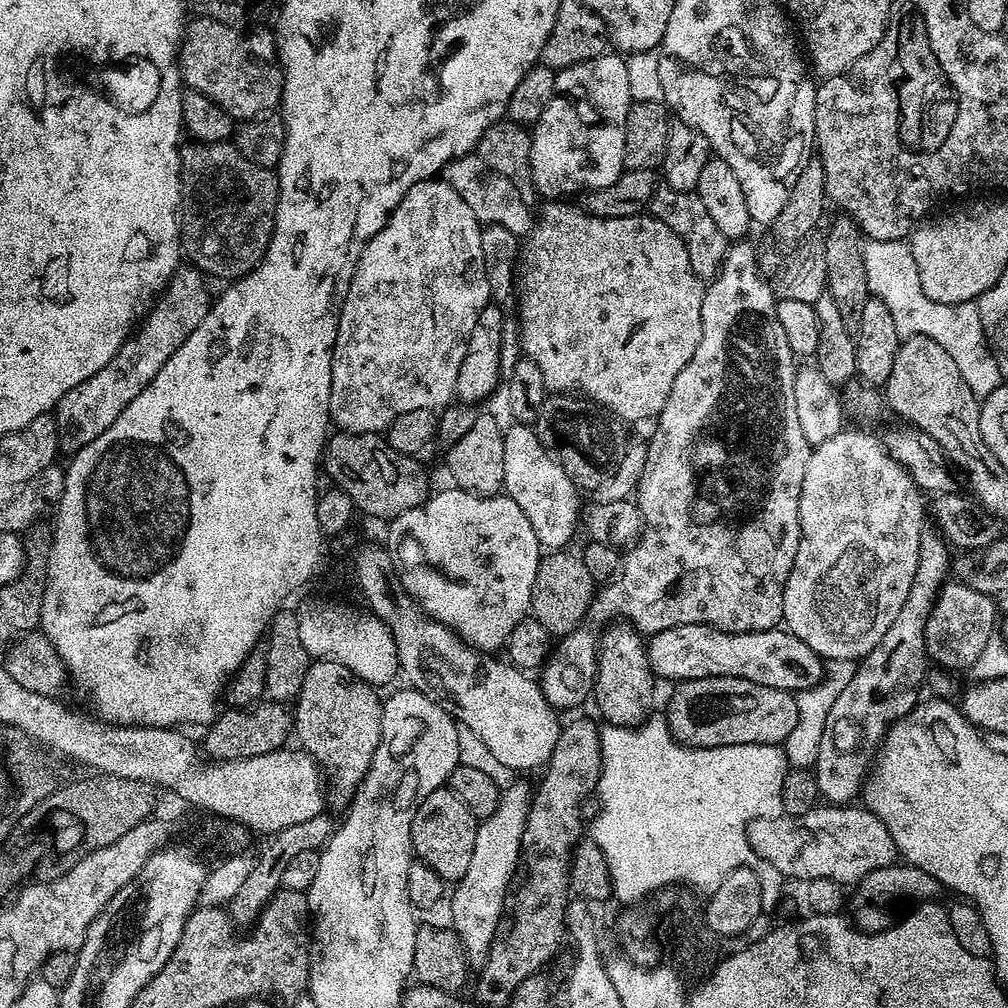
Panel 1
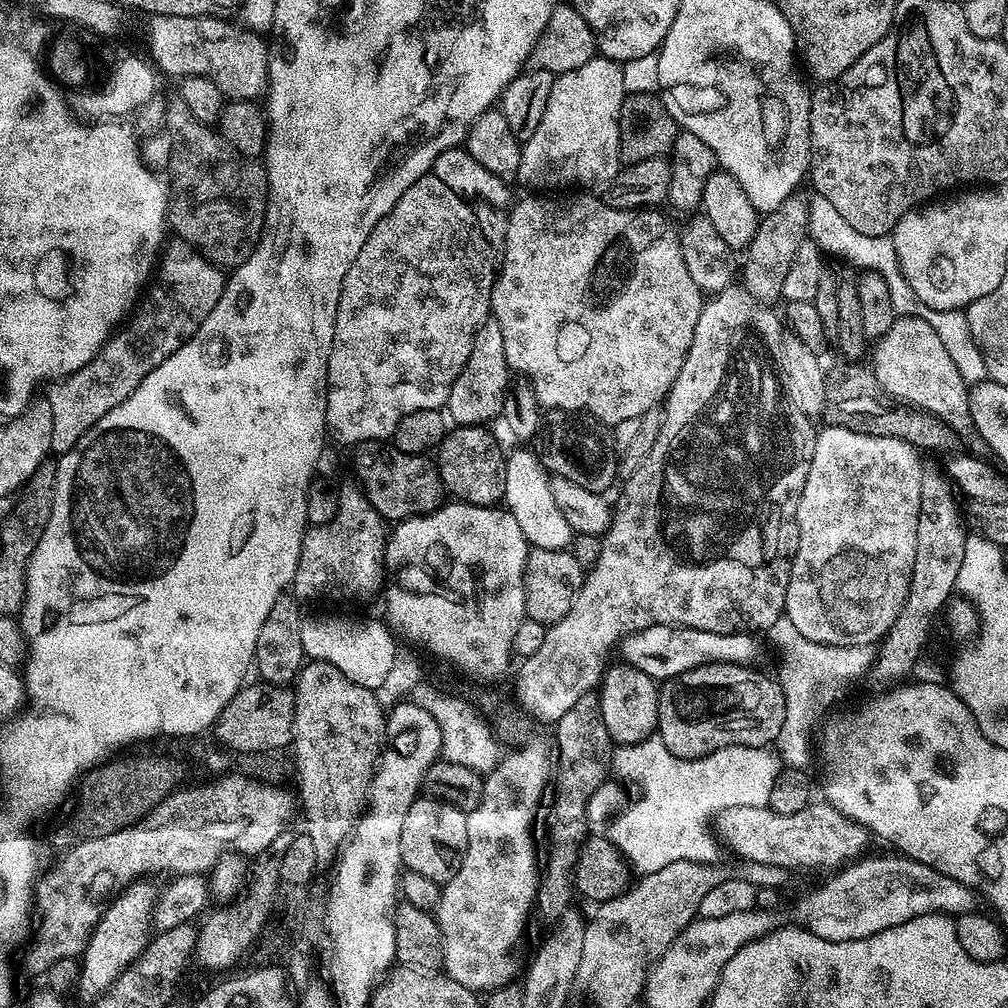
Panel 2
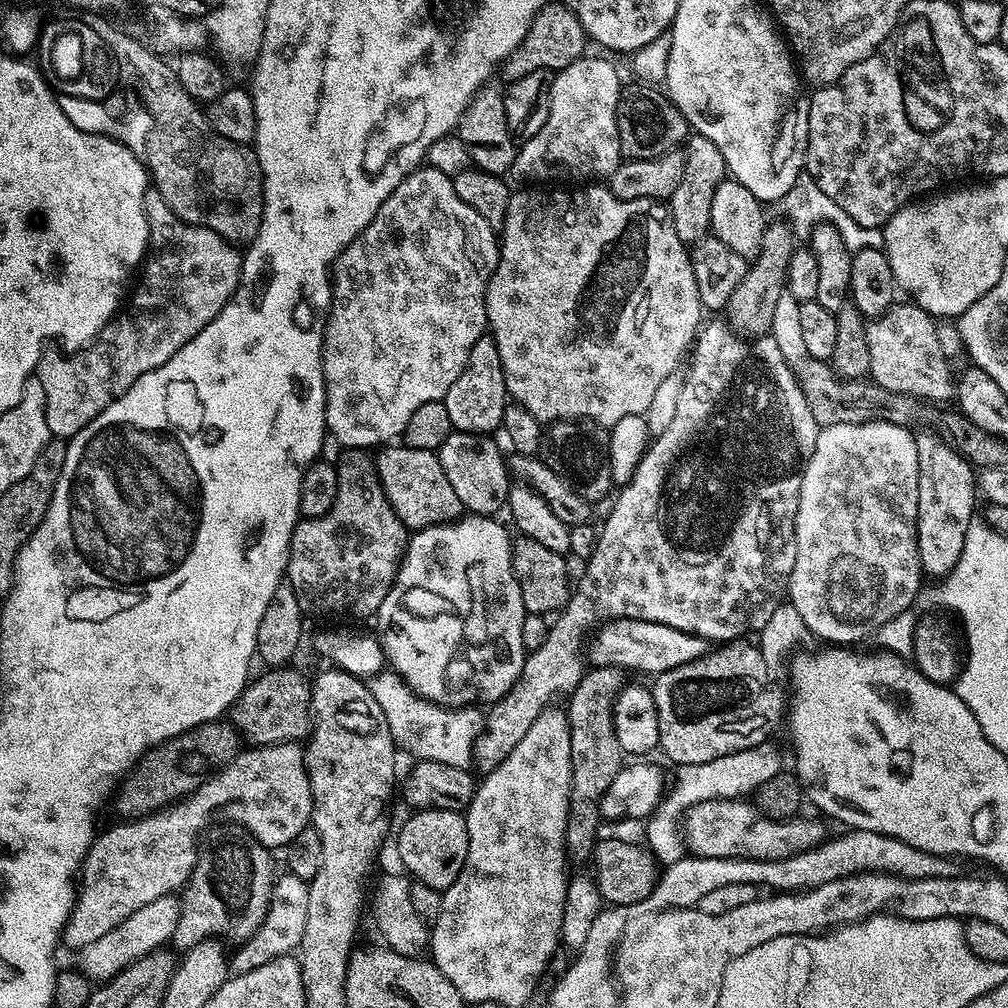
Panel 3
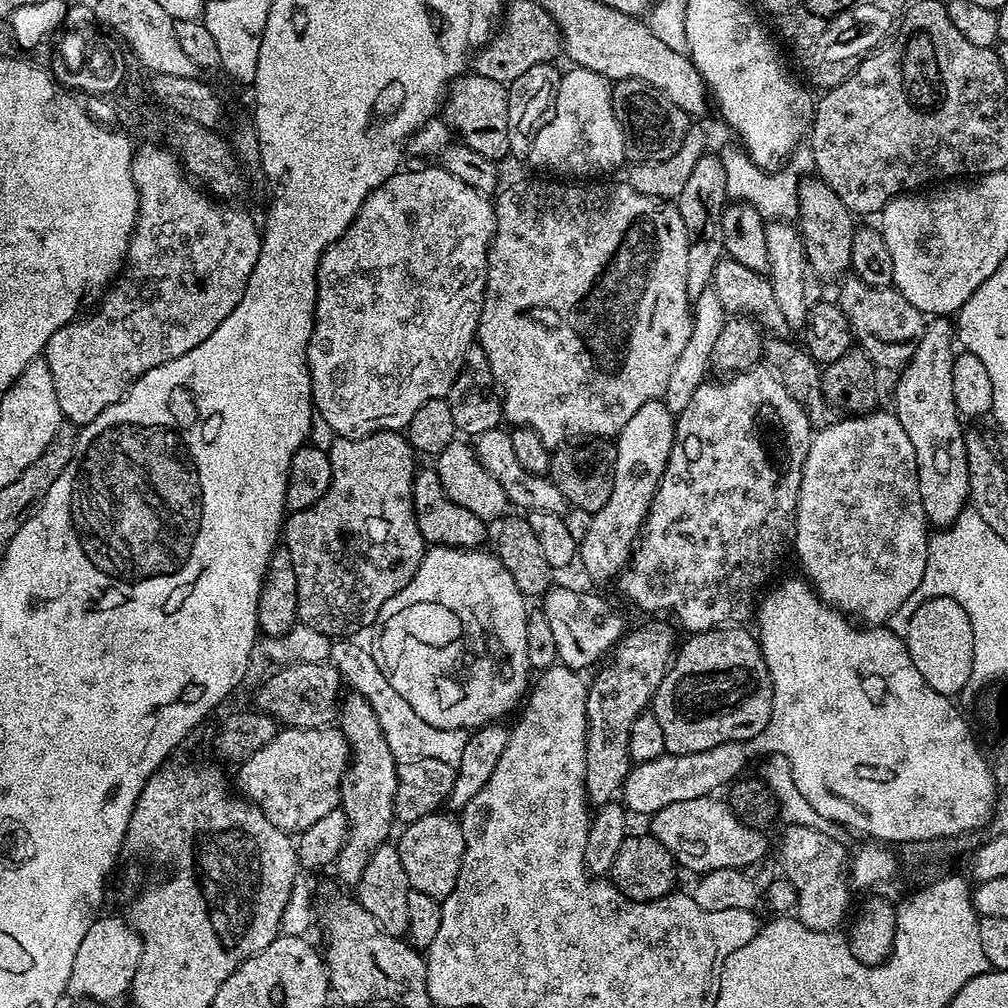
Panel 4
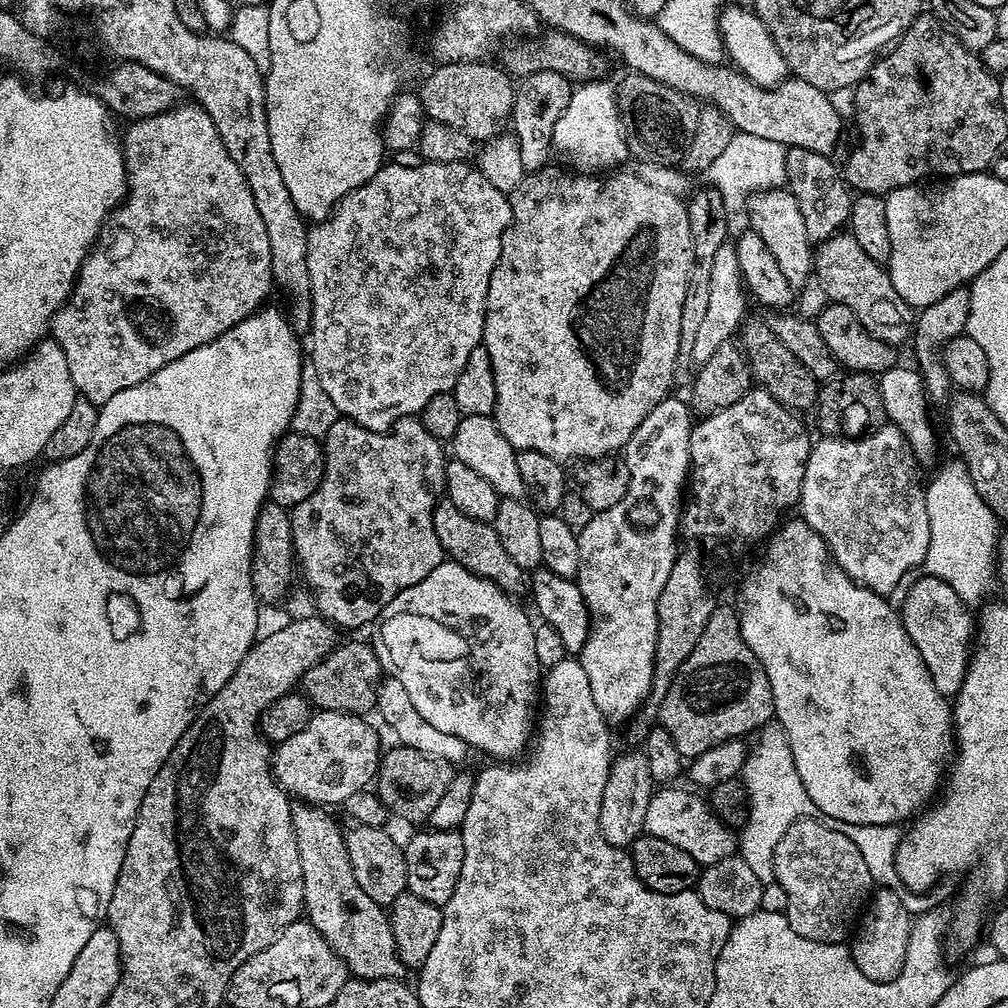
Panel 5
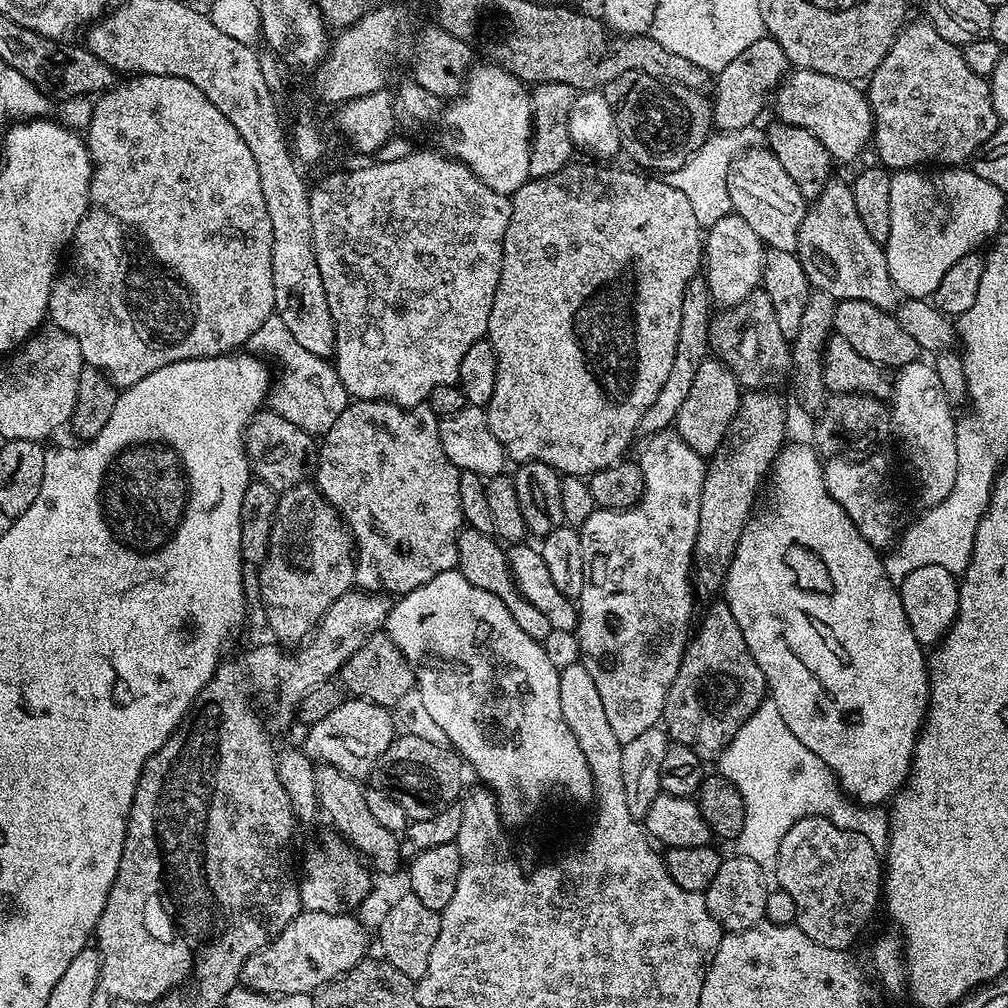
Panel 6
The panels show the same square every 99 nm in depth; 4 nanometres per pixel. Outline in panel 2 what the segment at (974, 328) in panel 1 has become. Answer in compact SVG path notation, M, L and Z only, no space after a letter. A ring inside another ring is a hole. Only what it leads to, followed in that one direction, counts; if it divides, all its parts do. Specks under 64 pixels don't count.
M813 195L808 205L808 230L821 252L829 257L836 256L840 252L841 258L857 264L857 269L882 274L886 278L887 285L890 286L896 313L900 316L921 316L923 320L930 322L930 326L934 326L934 334L942 338L942 346L946 346L950 358L954 358L954 366L958 366L958 374L962 374L962 378L968 385L973 386L989 379L986 362L974 342L974 334L970 334L967 315L960 310L934 310L920 301L914 294L914 290L910 290L906 278L900 272L900 263L888 236L871 236L854 230L854 226L850 226L850 222L846 222L846 218L842 218L842 214L834 210L831 202L826 202L826 198L818 195Z

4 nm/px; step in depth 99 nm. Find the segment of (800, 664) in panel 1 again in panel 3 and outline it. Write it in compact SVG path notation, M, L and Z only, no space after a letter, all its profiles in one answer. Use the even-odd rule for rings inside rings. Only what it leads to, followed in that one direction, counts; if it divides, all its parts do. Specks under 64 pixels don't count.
M608 618L600 626L596 632L596 640L590 641L589 644L587 641L586 644L586 660L593 668L634 668L638 672L659 674L674 670L674 666L682 666L686 662L696 660L710 648L709 641L703 640L701 636L674 630L674 626L665 624L631 618Z

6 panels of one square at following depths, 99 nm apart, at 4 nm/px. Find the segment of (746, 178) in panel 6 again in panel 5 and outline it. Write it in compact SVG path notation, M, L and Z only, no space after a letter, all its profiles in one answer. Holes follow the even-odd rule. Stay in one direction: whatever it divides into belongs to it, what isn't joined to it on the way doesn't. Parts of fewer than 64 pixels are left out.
M760 190L747 201L746 213L751 231L757 232L766 242L770 254L774 254L786 282L790 282L793 290L806 286L806 282L814 276L814 243L806 234L798 202L788 190Z

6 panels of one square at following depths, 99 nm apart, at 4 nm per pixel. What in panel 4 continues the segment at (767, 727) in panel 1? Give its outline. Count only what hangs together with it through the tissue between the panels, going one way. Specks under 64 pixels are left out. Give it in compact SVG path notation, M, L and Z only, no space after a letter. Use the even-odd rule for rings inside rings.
M721 626L719 628L711 628L705 632L691 633L687 637L688 641L685 644L683 641L679 645L678 651L675 653L674 659L666 674L666 678L662 682L662 686L658 686L658 690L654 694L650 705L651 712L658 718L658 726L662 726L665 753L672 753L674 755L695 754L699 751L707 750L710 747L719 746L724 742L753 738L754 735L761 733L765 729L767 720L772 713L772 676L768 673L768 667L762 658L759 639L751 631L749 632L744 629L744 626Z

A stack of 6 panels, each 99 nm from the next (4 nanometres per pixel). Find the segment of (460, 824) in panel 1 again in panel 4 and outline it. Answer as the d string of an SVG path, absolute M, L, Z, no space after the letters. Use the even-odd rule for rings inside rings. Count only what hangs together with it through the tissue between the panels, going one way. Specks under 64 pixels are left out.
M438 811L418 818L413 824L409 824L403 829L405 832L401 834L400 841L396 840L394 844L398 856L402 860L403 869L406 870L406 875L409 878L411 891L430 894L430 898L441 902L456 888L458 874L462 866L462 858L464 857L464 835L462 834L460 821L455 815L444 815L443 811Z

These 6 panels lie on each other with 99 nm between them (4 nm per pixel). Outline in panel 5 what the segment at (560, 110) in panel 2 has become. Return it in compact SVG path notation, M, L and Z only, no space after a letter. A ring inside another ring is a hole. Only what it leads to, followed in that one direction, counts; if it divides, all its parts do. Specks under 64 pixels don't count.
M599 79L573 87L570 102L566 102L566 110L562 110L562 118L558 118L554 126L553 153L557 157L561 156L569 169L580 174L600 174L605 170L616 170L623 165L620 164L623 160L629 159L620 115L616 109L616 93L611 83L604 83L608 82Z

